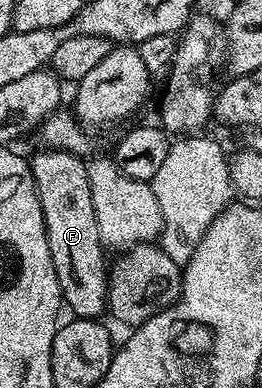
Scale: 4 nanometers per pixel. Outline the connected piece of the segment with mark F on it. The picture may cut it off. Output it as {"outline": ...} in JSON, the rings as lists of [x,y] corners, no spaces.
{"outline":[[[47,148],[35,157],[30,157],[31,173],[35,179],[35,189],[39,194],[43,221],[47,227],[47,241],[49,242],[49,254],[53,258],[53,270],[57,274],[59,294],[62,303],[71,311],[75,318],[94,320],[104,315],[107,308],[107,282],[109,279],[109,260],[105,255],[105,249],[101,242],[101,234],[97,230],[97,214],[93,210],[93,190],[89,190],[89,178],[87,177],[87,164],[84,157],[75,156],[65,150]]]}

